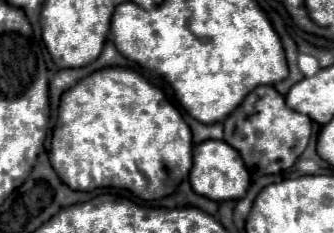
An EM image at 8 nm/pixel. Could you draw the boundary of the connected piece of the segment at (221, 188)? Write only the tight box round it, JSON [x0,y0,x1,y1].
[189,140,249,200]

